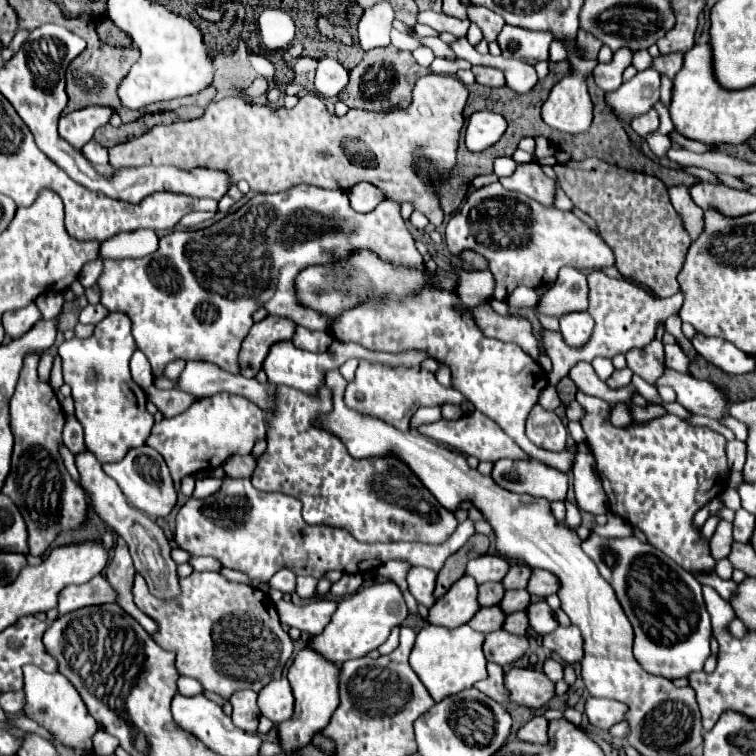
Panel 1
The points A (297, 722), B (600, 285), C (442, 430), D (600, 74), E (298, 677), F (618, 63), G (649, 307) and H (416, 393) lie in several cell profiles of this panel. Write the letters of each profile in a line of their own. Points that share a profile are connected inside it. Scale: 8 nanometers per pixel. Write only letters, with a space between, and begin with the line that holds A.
A E
B G
C
D F
H

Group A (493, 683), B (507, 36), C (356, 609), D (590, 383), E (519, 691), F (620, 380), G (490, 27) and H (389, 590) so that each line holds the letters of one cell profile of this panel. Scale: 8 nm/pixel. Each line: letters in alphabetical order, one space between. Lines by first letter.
A
B
C H
D
E
F
G

